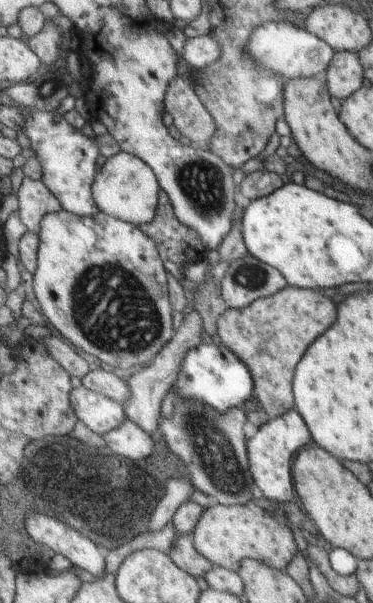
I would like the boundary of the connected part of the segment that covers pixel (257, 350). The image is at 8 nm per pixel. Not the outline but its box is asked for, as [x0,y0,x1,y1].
[217,285,338,418]

